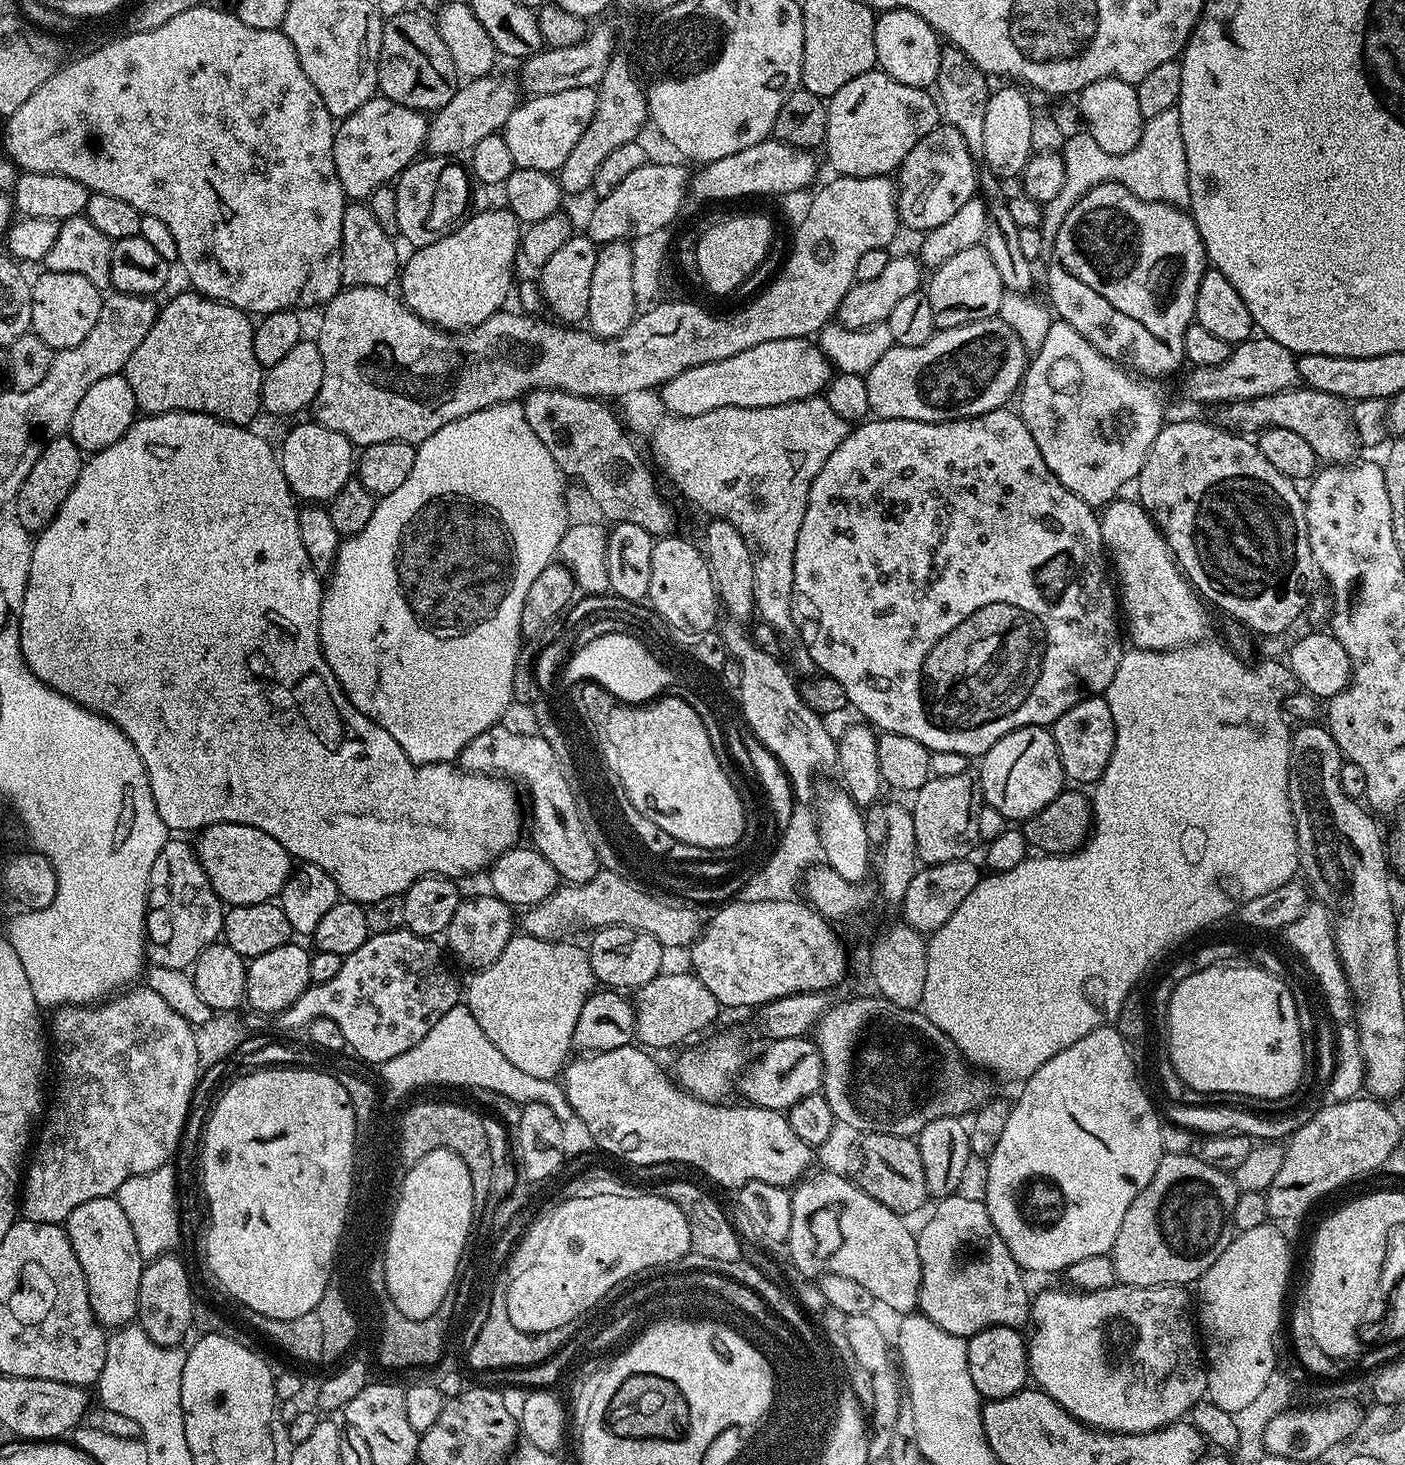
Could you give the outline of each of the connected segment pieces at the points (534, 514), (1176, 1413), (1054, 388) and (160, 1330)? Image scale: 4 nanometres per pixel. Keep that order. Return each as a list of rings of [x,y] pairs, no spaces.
[[[523,403],[495,404],[486,410],[466,414],[466,418],[458,418],[454,422],[450,422],[450,426],[442,426],[442,430],[438,430],[433,436],[423,440],[417,447],[414,470],[410,470],[410,478],[406,478],[406,482],[402,482],[402,486],[398,486],[398,490],[394,490],[394,494],[386,494],[377,499],[376,509],[370,522],[366,522],[366,526],[362,526],[358,535],[341,539],[340,548],[336,552],[336,565],[332,568],[330,579],[323,589],[324,601],[320,607],[320,644],[324,648],[324,657],[334,674],[334,678],[338,678],[340,689],[348,695],[354,707],[362,710],[362,714],[366,714],[374,722],[378,722],[378,726],[382,726],[382,730],[386,730],[386,734],[390,734],[390,738],[394,738],[394,742],[398,742],[398,746],[402,746],[406,758],[410,758],[414,763],[446,764],[455,761],[459,757],[460,751],[474,738],[478,738],[478,734],[497,727],[501,723],[504,712],[511,706],[513,702],[511,683],[514,682],[514,668],[516,661],[522,656],[522,652],[520,652],[522,602],[526,602],[526,594],[529,592],[534,578],[538,578],[538,574],[542,574],[542,570],[546,570],[546,566],[553,563],[554,557],[560,551],[562,534],[566,534],[570,523],[568,500],[564,497],[564,484],[566,485],[566,477],[558,466],[558,462],[554,462],[554,458],[550,458],[550,450],[546,450],[546,446],[542,446],[542,442],[538,442],[538,434],[534,434],[534,430],[530,430],[530,422],[526,422]]]
[[[1117,1283],[1113,1288],[1081,1292],[1071,1287],[1048,1288],[1040,1292],[1030,1304],[1030,1329],[1032,1337],[1027,1337],[1028,1371],[1035,1387],[1045,1392],[1058,1406],[1065,1408],[1075,1420],[1088,1425],[1089,1428],[1099,1428],[1102,1432],[1129,1432],[1142,1434],[1165,1428],[1168,1424],[1183,1421],[1191,1413],[1197,1403],[1203,1401],[1208,1395],[1208,1370],[1205,1357],[1202,1355],[1201,1345],[1198,1343],[1198,1324],[1194,1319],[1194,1304],[1183,1287],[1175,1284],[1162,1286],[1130,1286]]]
[[[1056,318],[1046,330],[1046,342],[1029,359],[1018,389],[1018,411],[1054,478],[1096,510],[1111,504],[1128,483],[1129,487],[1139,477],[1150,446],[1166,423],[1164,388],[1160,384],[1159,379],[1145,378],[1102,355],[1074,326]]]
[[[176,1254],[157,1256],[147,1261],[144,1273],[138,1286],[138,1306],[136,1315],[138,1327],[151,1338],[155,1344],[170,1348],[181,1343],[187,1332],[192,1328],[191,1310],[194,1303],[192,1284],[188,1281],[188,1272]]]

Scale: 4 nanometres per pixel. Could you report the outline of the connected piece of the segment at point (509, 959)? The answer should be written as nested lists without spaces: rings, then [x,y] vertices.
[[[513,935],[496,961],[473,975],[464,994],[469,1010],[494,1046],[537,1082],[563,1071],[582,1006],[598,984],[587,949],[566,941]]]

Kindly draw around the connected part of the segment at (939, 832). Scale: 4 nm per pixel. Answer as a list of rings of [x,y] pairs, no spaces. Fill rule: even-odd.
[[[966,771],[955,778],[932,776],[916,789],[911,800],[917,854],[925,865],[966,860],[973,855],[976,844],[981,843],[978,834],[978,814],[982,807],[979,775]]]

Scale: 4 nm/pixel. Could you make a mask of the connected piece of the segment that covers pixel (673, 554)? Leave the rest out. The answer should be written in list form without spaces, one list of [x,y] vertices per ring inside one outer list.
[[[680,534],[659,537],[654,543],[654,555],[650,558],[650,590],[647,603],[669,629],[676,632],[700,632],[715,629],[721,607],[718,605],[716,587],[708,569],[707,559],[699,547],[696,548]]]

